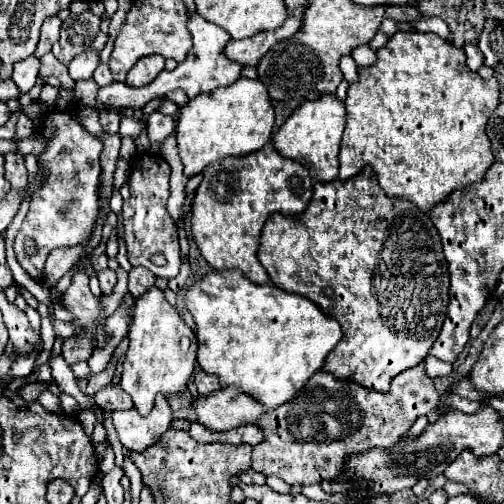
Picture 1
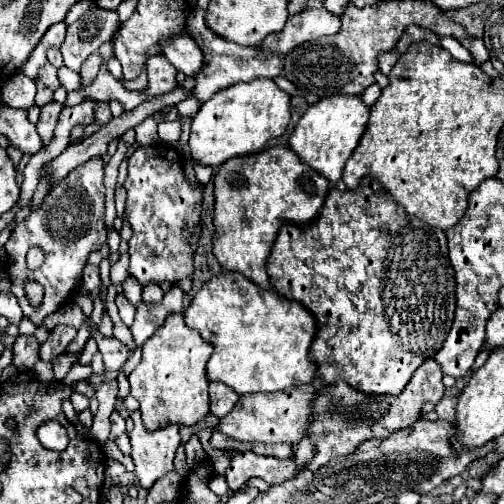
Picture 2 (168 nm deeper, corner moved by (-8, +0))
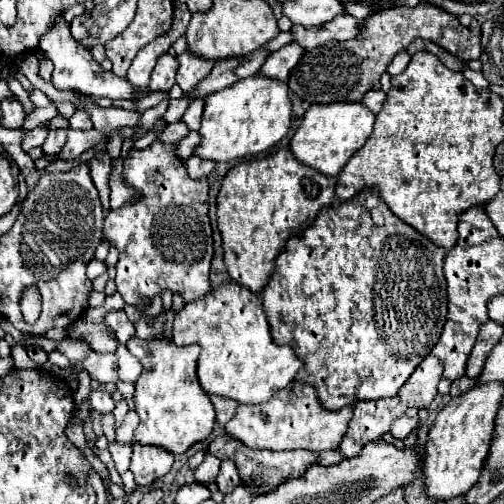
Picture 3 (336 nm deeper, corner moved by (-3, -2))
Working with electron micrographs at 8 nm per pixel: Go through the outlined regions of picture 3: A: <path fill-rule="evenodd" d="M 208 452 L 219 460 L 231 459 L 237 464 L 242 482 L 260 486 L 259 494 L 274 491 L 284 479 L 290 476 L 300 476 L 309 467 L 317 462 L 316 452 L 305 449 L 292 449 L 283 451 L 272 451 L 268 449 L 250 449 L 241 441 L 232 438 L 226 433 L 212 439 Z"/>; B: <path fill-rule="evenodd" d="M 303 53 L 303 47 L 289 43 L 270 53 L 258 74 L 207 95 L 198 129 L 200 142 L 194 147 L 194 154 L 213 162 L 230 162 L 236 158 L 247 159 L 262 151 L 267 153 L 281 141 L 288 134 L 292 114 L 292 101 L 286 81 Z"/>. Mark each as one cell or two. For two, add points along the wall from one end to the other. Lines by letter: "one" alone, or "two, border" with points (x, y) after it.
A: one
B: two, border (257, 74), (271, 78), (285, 82)

